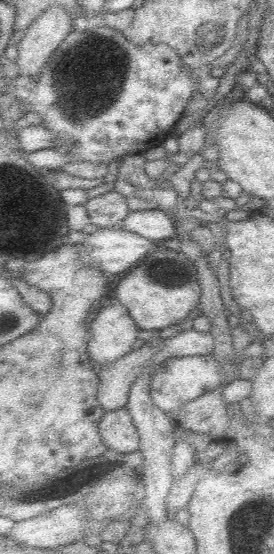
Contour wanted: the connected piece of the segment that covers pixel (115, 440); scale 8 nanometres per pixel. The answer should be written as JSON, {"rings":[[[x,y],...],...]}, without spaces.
{"rings":[[[126,407],[105,411],[98,430],[108,450],[132,453],[139,449],[139,435]]]}

